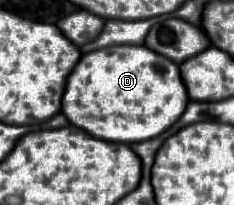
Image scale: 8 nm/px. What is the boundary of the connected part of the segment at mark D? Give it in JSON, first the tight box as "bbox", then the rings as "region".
{"bbox":[62,45,188,143],"region":[[[114,45],[82,55],[66,79],[62,113],[66,119],[96,139],[138,143],[172,127],[188,105],[180,69],[170,59],[142,45]]]}

